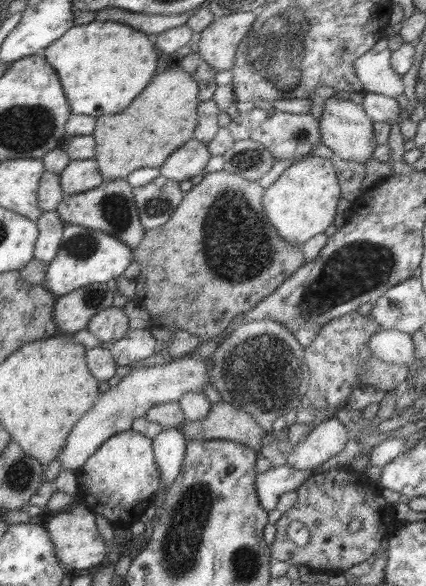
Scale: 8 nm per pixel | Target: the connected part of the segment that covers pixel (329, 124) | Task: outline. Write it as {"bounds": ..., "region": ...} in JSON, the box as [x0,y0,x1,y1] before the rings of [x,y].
{"bounds":[318,96,377,164],"region":[[[331,96],[324,101],[323,111],[318,119],[319,143],[332,151],[334,159],[364,164],[372,158],[373,150],[377,147],[372,122],[359,104]]]}

